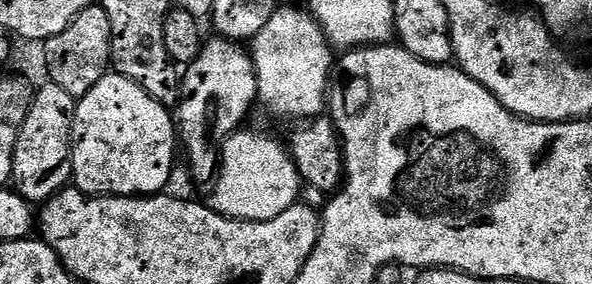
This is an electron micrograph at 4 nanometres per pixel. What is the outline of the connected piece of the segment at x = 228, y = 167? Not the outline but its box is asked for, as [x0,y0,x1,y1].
[213,132,301,221]

